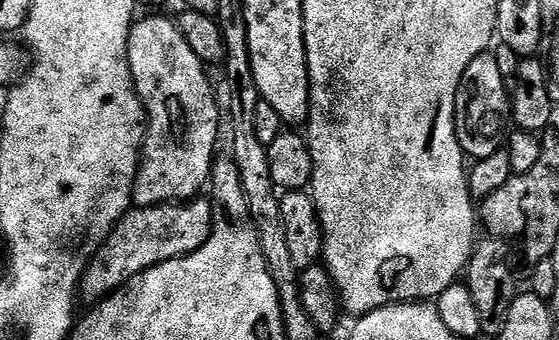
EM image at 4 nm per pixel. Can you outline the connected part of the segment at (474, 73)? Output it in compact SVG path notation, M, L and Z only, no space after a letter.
M485 52L474 56L474 60L466 64L466 72L462 72L462 80L456 93L458 144L469 159L479 160L486 156L494 156L494 152L501 149L504 125L509 125L509 122L510 87L502 80L495 53Z

